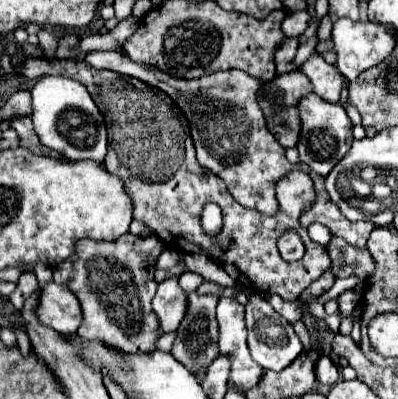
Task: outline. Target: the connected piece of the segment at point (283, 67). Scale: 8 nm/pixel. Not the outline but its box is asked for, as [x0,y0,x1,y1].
[275,38,299,74]

